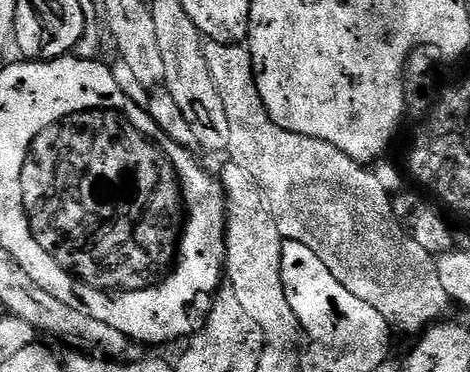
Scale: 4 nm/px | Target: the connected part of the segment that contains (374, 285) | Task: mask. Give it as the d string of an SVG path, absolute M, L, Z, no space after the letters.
M206 41L202 50L204 51L204 59L208 59L208 72L212 75L212 83L216 83L216 91L220 91L220 100L224 103L224 112L228 114L229 160L235 161L240 167L248 167L252 179L256 179L256 183L262 189L262 196L266 198L266 204L270 207L270 214L274 216L274 222L282 238L296 243L304 243L304 247L308 247L308 251L316 251L316 259L320 259L320 263L324 263L324 267L328 267L328 271L332 271L332 275L336 275L336 279L341 285L348 287L348 291L352 291L352 295L356 295L356 299L364 299L364 303L368 303L368 307L376 307L376 311L380 311L380 315L384 315L391 330L398 332L399 329L402 333L418 335L429 329L431 325L441 322L446 315L442 313L452 309L452 302L448 291L444 291L444 286L440 284L440 275L435 258L428 251L424 251L424 247L420 247L420 243L416 243L416 239L407 235L406 230L398 221L398 216L394 213L391 194L386 193L384 187L380 187L376 175L367 166L362 165L359 161L353 161L348 155L344 155L344 151L340 151L340 147L332 147L332 143L324 143L324 139L312 139L308 135L296 135L292 131L284 131L284 127L272 123L272 119L264 107L264 99L260 99L250 50L245 44L225 45L215 41Z

